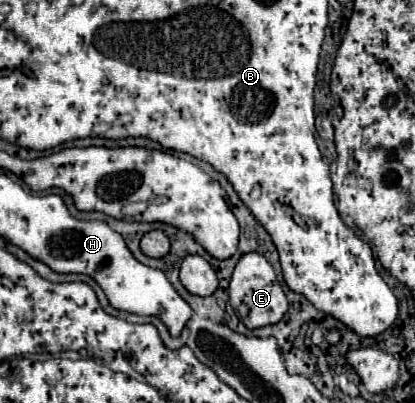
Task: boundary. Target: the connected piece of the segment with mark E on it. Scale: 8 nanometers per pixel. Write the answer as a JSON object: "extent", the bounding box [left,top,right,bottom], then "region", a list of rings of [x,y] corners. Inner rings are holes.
{"extent":[229,253,289,329],"region":[[[261,253],[241,255],[241,259],[235,265],[231,283],[229,283],[229,301],[231,301],[231,307],[235,309],[237,317],[243,321],[243,325],[247,329],[257,329],[257,327],[265,327],[265,325],[273,325],[273,323],[281,321],[289,307],[283,287],[277,281],[275,269]]]}

